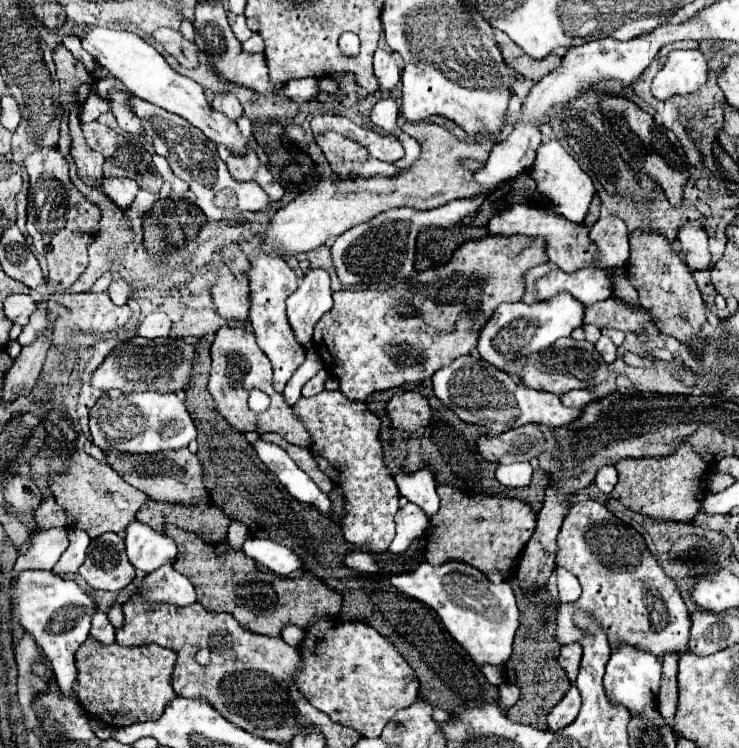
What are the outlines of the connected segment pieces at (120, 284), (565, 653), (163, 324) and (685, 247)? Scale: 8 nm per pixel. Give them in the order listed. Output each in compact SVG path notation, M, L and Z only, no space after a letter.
M118 279L118 281L114 281L114 283L110 285L108 293L110 293L110 299L112 299L116 305L126 305L126 301L128 301L130 295L132 295L132 289L130 289L130 285L128 285L124 279Z
M570 643L570 645L562 647L560 665L566 669L570 681L576 681L576 675L580 669L580 659L582 659L582 645L580 643Z
M154 311L148 317L144 317L144 321L138 327L138 335L146 337L146 339L154 339L154 337L166 337L170 333L172 321L168 319L166 313L162 311Z
M686 223L680 233L678 241L682 243L682 251L686 265L694 271L708 271L710 269L710 251L708 251L708 235L700 223Z

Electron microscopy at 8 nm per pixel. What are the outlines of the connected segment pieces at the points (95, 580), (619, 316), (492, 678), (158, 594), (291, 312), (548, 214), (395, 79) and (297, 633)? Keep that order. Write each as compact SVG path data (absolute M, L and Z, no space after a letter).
M104 533L90 541L86 561L78 571L92 589L120 591L134 579L134 567L126 557L124 537Z
M600 301L592 307L586 307L584 325L596 325L598 329L610 327L620 331L642 333L644 323L650 321L648 311L644 309L626 309L626 305L618 305L618 301Z
M484 665L482 667L484 677L492 683L492 685L502 685L504 683L504 675L502 675L502 667L492 667L492 665Z
M172 563L162 565L144 577L142 599L150 605L170 603L170 605L192 605L197 600L196 591L186 575L178 573Z
M324 269L308 271L298 289L286 301L286 313L294 337L306 351L312 351L312 331L324 313L332 309L330 277Z
M514 205L508 211L504 211L504 213L490 219L488 233L490 235L502 235L502 237L512 237L512 235L542 237L546 241L548 259L566 273L572 273L572 271L578 271L578 269L584 269L584 267L598 267L598 263L596 263L598 247L590 241L588 227L582 225L582 223L572 223L566 217L562 217L562 215L558 215L550 209Z
M376 49L374 53L374 77L378 79L380 91L392 91L400 83L400 67L384 49Z
M288 625L288 627L284 627L284 631L282 631L282 639L284 639L288 645L300 647L300 643L302 643L302 639L304 639L304 631L298 629L298 627L294 627L294 625Z

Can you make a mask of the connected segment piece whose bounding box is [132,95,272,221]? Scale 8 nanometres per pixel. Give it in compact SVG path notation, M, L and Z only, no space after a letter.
M132 95L132 105L134 113L142 119L146 133L152 137L156 153L166 157L172 171L190 185L190 195L194 203L204 211L208 219L236 221L242 219L244 213L260 213L272 207L270 197L262 191L260 185L256 185L254 181L236 181L228 173L226 163L216 153L216 145L210 139L206 139L206 135L200 129L190 125L186 119L170 111L164 111L162 107L150 105L148 101L142 101L134 95Z

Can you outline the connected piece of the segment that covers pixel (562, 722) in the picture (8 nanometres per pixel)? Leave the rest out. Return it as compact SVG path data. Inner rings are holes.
M572 685L570 691L566 693L566 697L550 711L550 715L548 715L548 729L550 731L558 731L562 727L568 727L578 717L578 711L580 711L580 693Z

